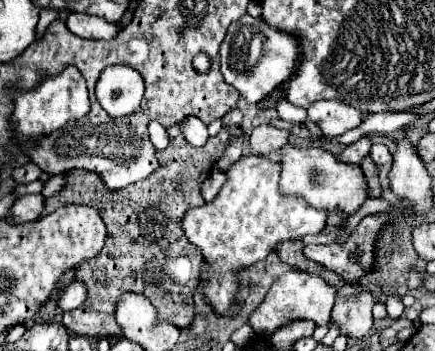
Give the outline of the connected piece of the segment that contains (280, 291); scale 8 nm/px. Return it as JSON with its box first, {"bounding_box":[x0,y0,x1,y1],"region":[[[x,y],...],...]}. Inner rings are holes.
{"bounding_box":[248,269,338,335],"region":[[[298,269],[288,271],[274,281],[274,285],[266,293],[264,301],[260,303],[260,307],[256,311],[252,311],[248,325],[258,335],[272,335],[278,327],[284,327],[286,323],[298,321],[298,319],[308,319],[308,321],[314,321],[316,325],[328,325],[336,293],[338,291],[334,287],[330,287],[318,275],[308,275],[308,273],[298,271]]]}

